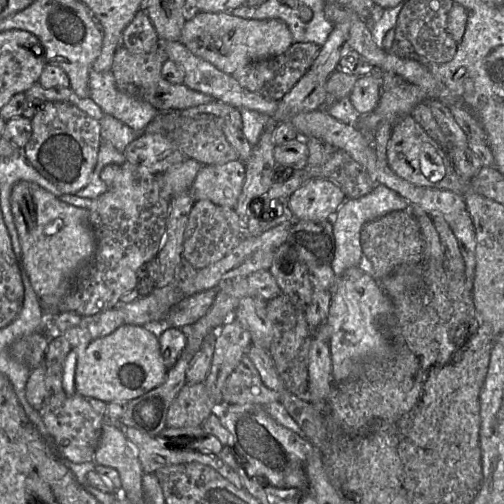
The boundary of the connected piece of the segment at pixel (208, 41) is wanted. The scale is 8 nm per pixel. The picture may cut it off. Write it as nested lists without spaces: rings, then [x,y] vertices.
[[[198,12],[187,21],[179,42],[194,55],[210,62],[220,71],[232,75],[250,62],[284,53],[293,43],[288,26],[278,19],[244,19],[230,12]]]

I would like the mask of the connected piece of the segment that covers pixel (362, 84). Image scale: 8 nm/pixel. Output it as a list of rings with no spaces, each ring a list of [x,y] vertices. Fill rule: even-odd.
[[[380,75],[359,76],[349,98],[360,115],[373,112],[379,104],[382,92]]]

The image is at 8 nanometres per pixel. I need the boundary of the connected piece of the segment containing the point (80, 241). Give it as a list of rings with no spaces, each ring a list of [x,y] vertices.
[[[20,181],[13,186],[10,203],[24,266],[31,285],[39,298],[42,312],[46,312],[47,309],[54,311],[59,300],[71,290],[79,270],[86,266],[94,255],[96,237],[90,222],[89,210],[65,203],[37,184],[28,181]]]

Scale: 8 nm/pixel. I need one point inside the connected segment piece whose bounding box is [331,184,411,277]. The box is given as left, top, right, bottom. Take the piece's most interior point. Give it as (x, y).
(353, 214)

